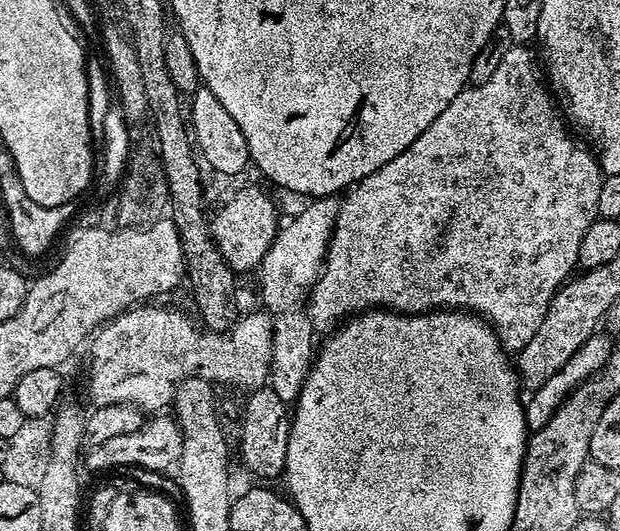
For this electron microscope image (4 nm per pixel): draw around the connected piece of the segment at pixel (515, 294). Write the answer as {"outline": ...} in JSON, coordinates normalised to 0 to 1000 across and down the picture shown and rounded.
{"outline":[[[848,87],[819,90],[805,109],[803,122],[785,139],[784,151],[773,158],[760,156],[739,173],[735,185],[729,185],[729,192],[723,192],[723,200],[716,200],[716,207],[703,215],[684,252],[677,252],[677,260],[671,260],[671,267],[658,275],[658,282],[639,290],[632,305],[613,313],[613,320],[579,339],[550,371],[539,439],[526,463],[526,482],[513,514],[513,529],[500,544],[497,559],[497,593],[508,612],[537,612],[592,584],[634,584],[650,591],[750,584],[782,603],[797,620],[818,665],[834,667],[840,655],[852,652],[852,644],[858,644],[858,629],[865,629],[871,606],[877,606],[877,591],[890,561],[915,522],[927,510],[942,433],[948,433],[948,426],[966,412],[965,382],[974,326],[965,315],[963,299],[921,254],[908,220],[897,209],[895,190],[871,141],[871,121],[863,100],[860,105]]]}

